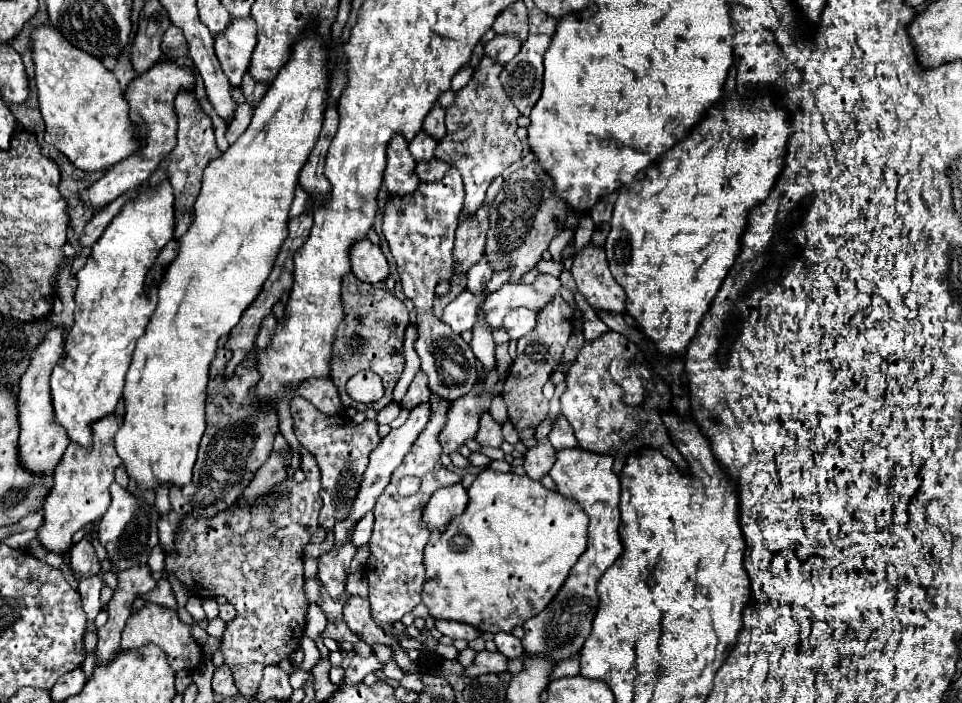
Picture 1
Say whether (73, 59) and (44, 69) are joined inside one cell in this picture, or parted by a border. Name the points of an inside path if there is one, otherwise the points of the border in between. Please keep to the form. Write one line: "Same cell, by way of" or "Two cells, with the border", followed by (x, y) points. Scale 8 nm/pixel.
Same cell, by way of (57, 59)

